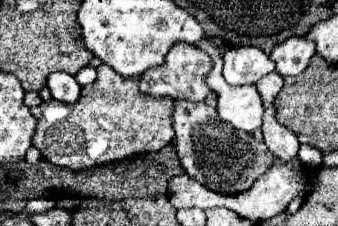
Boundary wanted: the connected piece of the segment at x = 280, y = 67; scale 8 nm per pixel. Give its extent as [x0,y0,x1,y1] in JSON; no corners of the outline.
[270,36,316,76]

